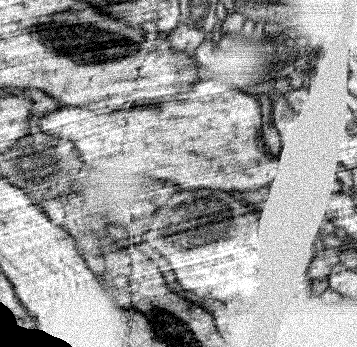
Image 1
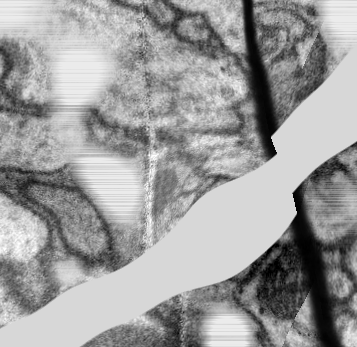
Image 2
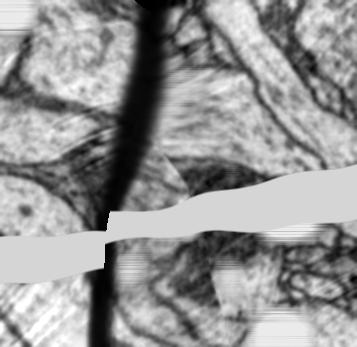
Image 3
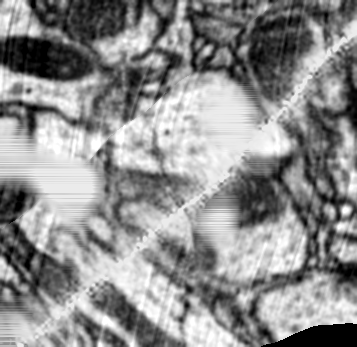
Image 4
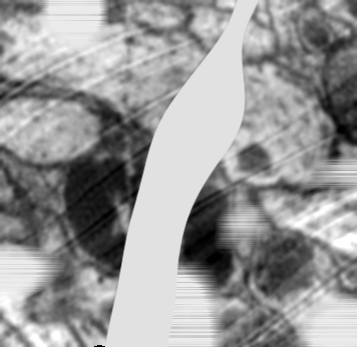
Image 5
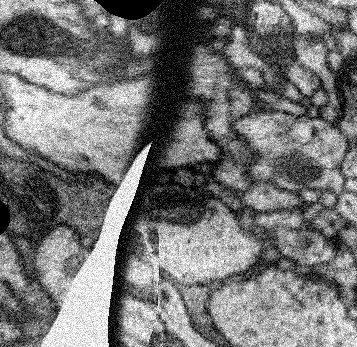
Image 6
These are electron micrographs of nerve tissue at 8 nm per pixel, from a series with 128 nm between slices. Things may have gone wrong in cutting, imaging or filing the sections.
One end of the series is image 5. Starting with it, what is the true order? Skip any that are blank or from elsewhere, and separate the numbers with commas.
5, 2, 3, 1, 4, 6

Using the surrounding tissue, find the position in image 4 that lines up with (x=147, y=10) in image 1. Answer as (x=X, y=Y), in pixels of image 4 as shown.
(x=125, y=39)

